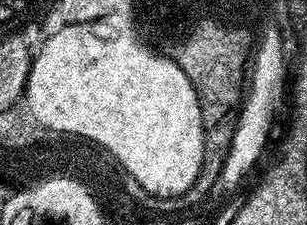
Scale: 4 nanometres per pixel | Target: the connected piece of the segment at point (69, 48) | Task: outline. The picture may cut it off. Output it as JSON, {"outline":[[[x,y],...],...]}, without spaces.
{"outline":[[[98,21],[83,23],[80,26],[63,30],[63,35],[55,35],[55,39],[44,38],[39,53],[32,58],[30,75],[25,88],[25,104],[34,115],[39,115],[43,123],[52,123],[56,129],[63,130],[75,136],[83,136],[93,142],[100,143],[113,158],[118,161],[125,171],[136,179],[137,184],[144,186],[149,193],[157,198],[173,199],[186,193],[196,181],[198,171],[202,165],[202,143],[205,130],[205,111],[201,108],[201,100],[197,97],[195,88],[179,67],[170,67],[164,59],[151,59],[151,51],[145,50],[140,43],[136,43],[136,35],[130,35],[128,26],[124,21]]]}

